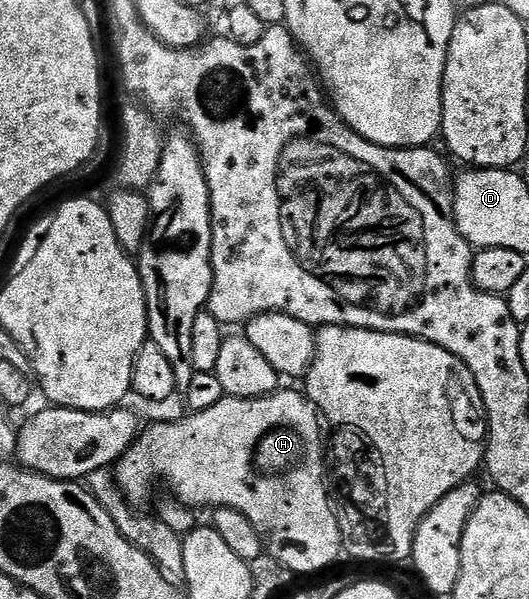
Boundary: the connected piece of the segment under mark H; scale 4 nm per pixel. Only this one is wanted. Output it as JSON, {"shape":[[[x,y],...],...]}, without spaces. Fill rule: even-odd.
{"shape":[[[280,390],[277,392],[272,392],[269,396],[262,396],[261,398],[237,398],[236,396],[228,396],[224,395],[224,398],[221,402],[217,402],[217,406],[209,406],[209,410],[201,410],[200,412],[193,412],[187,415],[184,415],[184,420],[167,420],[164,424],[151,424],[142,429],[139,435],[135,437],[135,441],[132,442],[131,448],[128,449],[126,453],[117,461],[113,468],[113,475],[115,478],[115,483],[119,485],[119,491],[123,493],[124,497],[132,505],[139,506],[143,499],[146,498],[147,495],[151,492],[151,487],[154,486],[158,480],[164,480],[165,483],[168,484],[169,487],[175,491],[174,499],[178,501],[180,504],[186,504],[190,506],[192,509],[200,510],[199,508],[207,508],[206,510],[214,510],[216,508],[232,508],[233,510],[237,510],[241,514],[245,514],[245,518],[249,518],[249,522],[253,522],[253,526],[257,530],[257,534],[263,540],[263,547],[265,549],[266,555],[272,556],[273,558],[277,558],[277,562],[281,562],[286,566],[290,572],[293,574],[299,574],[299,572],[319,572],[322,568],[327,568],[330,566],[331,563],[334,562],[338,556],[341,556],[343,552],[343,541],[345,539],[345,532],[339,529],[339,520],[335,517],[335,512],[331,509],[331,502],[327,498],[327,488],[329,492],[329,486],[323,482],[323,456],[325,460],[325,436],[319,433],[319,424],[321,425],[321,416],[320,413],[317,411],[314,404],[311,403],[310,400],[307,399],[306,395],[302,391],[299,392],[286,392],[286,390]]]}

